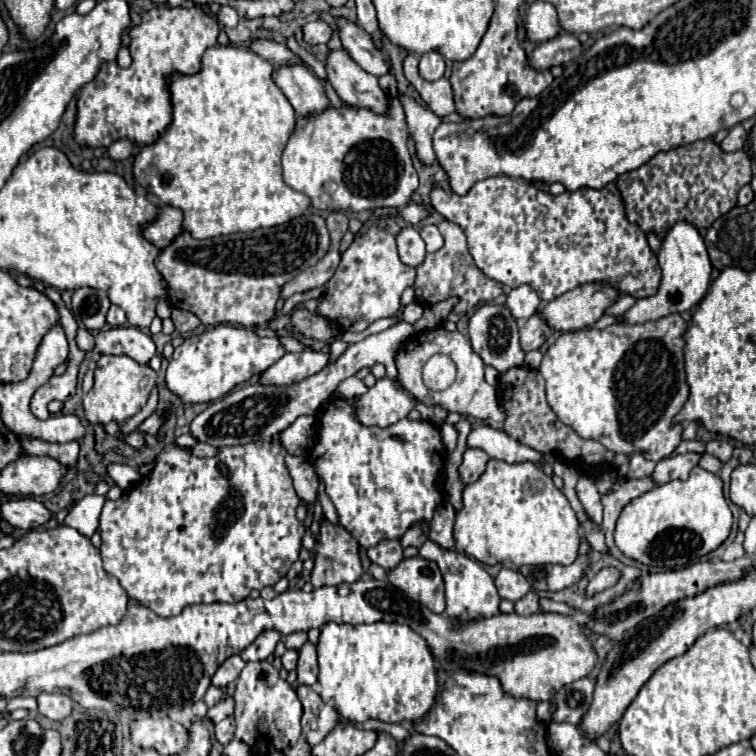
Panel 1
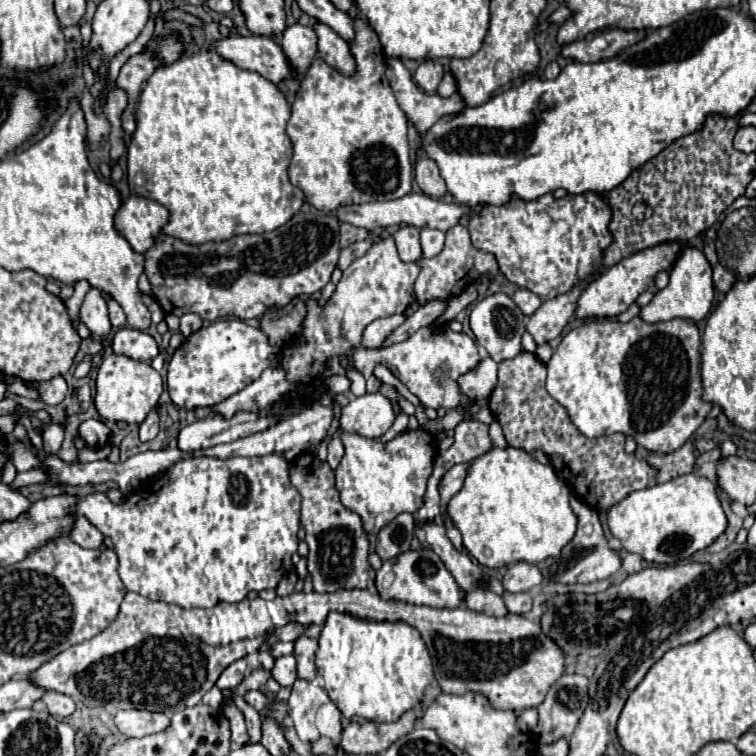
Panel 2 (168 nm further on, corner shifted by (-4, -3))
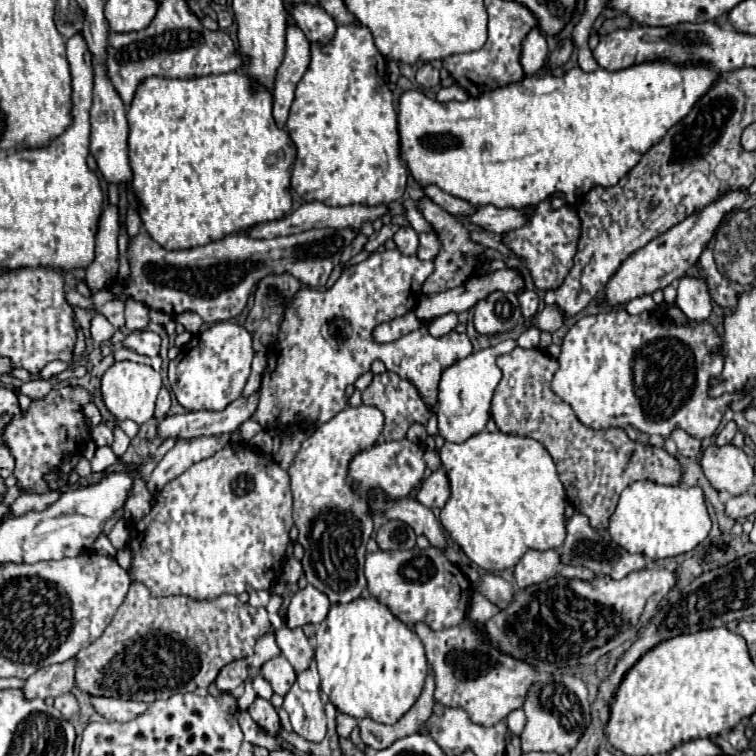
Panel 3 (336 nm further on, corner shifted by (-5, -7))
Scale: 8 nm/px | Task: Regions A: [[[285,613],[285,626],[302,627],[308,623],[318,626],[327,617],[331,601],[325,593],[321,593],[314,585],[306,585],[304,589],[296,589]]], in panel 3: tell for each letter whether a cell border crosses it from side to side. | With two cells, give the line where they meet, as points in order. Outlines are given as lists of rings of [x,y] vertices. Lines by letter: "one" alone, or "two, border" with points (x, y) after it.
A: one

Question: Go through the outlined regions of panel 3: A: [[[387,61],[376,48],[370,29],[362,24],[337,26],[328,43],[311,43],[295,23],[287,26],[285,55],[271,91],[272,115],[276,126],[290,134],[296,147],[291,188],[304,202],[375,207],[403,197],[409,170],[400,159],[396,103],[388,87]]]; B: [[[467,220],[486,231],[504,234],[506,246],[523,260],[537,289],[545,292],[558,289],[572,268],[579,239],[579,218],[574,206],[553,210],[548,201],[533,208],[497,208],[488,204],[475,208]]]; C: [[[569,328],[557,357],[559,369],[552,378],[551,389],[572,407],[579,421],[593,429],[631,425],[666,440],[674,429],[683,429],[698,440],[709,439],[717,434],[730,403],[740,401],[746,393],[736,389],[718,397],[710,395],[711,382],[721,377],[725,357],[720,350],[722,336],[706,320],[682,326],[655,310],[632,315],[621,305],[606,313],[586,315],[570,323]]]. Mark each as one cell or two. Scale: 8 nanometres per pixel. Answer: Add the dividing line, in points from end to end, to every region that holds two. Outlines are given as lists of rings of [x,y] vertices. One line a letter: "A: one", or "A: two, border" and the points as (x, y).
A: two, border (311, 43), (309, 46), (309, 63), (295, 86), (285, 128)
B: two, border (533, 208), (528, 221), (523, 226), (508, 231), (504, 235)
C: one

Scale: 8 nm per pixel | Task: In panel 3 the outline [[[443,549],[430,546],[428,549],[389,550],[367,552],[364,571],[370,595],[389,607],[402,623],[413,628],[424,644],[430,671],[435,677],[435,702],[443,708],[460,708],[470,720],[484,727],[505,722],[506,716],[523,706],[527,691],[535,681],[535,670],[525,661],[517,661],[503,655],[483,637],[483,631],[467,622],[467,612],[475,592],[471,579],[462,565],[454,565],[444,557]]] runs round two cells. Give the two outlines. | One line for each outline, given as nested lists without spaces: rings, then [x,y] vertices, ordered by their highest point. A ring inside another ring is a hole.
[[[430,546],[428,549],[389,550],[367,552],[364,571],[367,579],[367,589],[370,595],[389,607],[390,611],[402,623],[414,628],[416,623],[425,623],[432,631],[446,630],[460,625],[467,620],[467,612],[475,592],[471,579],[463,571],[462,565],[454,565],[444,557],[443,549]]]
[[[463,621],[456,627],[446,630],[432,631],[425,623],[416,623],[413,630],[424,644],[430,671],[435,677],[435,702],[443,708],[460,708],[466,711],[470,720],[484,727],[492,727],[498,723],[505,722],[506,716],[514,709],[523,706],[527,691],[535,681],[535,670],[525,661],[517,661],[510,655],[503,655],[483,637],[483,631],[476,626]]]

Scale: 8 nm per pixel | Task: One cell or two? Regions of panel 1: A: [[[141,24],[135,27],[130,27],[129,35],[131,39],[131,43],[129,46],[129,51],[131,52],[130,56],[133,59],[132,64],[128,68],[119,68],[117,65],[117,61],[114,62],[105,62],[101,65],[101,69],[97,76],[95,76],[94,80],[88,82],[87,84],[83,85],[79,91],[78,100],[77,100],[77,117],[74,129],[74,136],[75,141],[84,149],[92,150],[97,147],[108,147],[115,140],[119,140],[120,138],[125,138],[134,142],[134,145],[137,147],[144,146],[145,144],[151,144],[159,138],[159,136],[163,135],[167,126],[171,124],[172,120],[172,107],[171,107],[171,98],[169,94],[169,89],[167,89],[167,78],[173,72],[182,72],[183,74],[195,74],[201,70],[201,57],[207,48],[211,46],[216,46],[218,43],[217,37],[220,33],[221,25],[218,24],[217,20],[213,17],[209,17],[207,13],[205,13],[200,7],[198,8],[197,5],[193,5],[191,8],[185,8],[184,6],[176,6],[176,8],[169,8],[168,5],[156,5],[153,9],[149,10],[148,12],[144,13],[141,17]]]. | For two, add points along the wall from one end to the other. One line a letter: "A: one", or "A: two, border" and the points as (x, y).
A: one

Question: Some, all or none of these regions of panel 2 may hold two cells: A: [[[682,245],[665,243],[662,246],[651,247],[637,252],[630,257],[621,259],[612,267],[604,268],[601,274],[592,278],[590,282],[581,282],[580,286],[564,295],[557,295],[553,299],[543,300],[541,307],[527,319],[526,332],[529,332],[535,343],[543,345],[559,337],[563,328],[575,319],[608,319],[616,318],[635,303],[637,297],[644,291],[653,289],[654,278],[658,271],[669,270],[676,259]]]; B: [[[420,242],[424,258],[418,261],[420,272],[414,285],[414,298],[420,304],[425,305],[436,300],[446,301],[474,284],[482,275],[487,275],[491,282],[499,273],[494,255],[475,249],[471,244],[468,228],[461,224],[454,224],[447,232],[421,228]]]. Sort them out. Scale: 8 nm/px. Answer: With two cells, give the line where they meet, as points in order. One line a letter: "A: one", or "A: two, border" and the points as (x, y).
A: two, border (587, 283), (576, 298), (573, 318)
B: two, border (446, 232), (442, 249), (437, 254), (424, 258)

